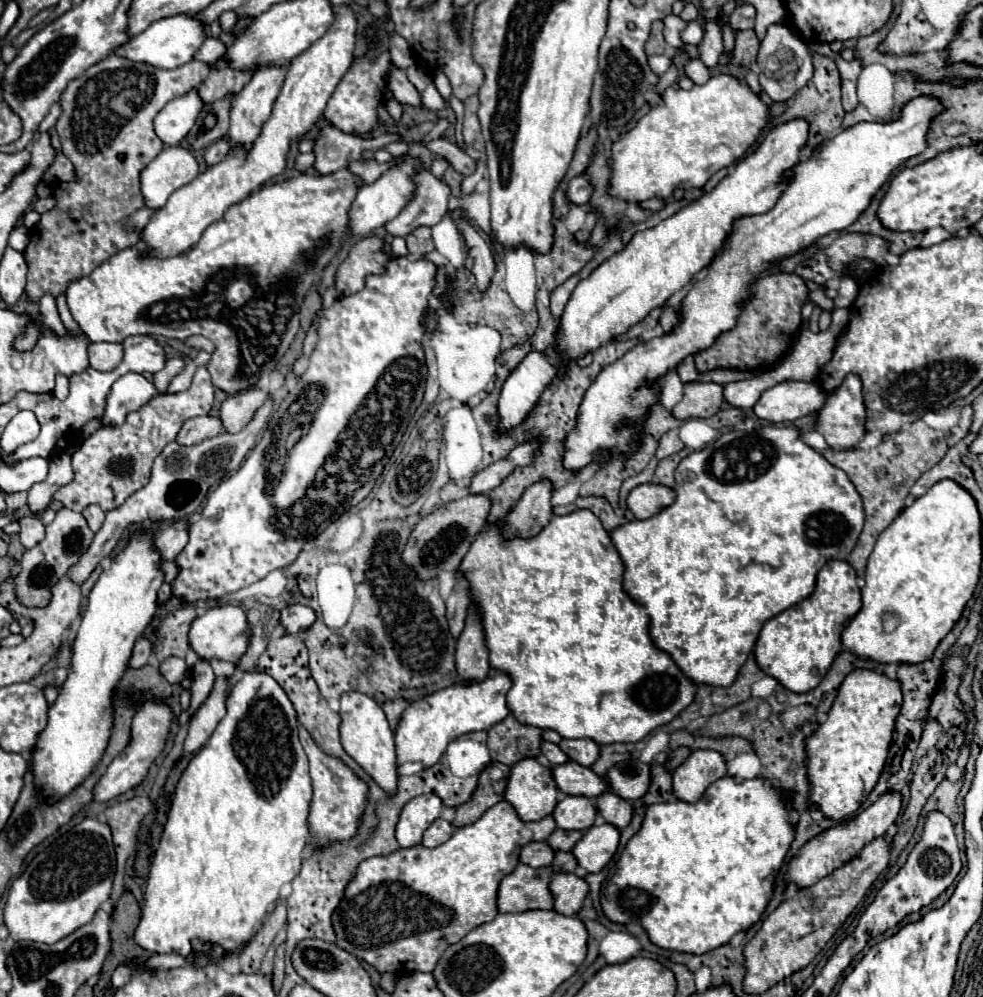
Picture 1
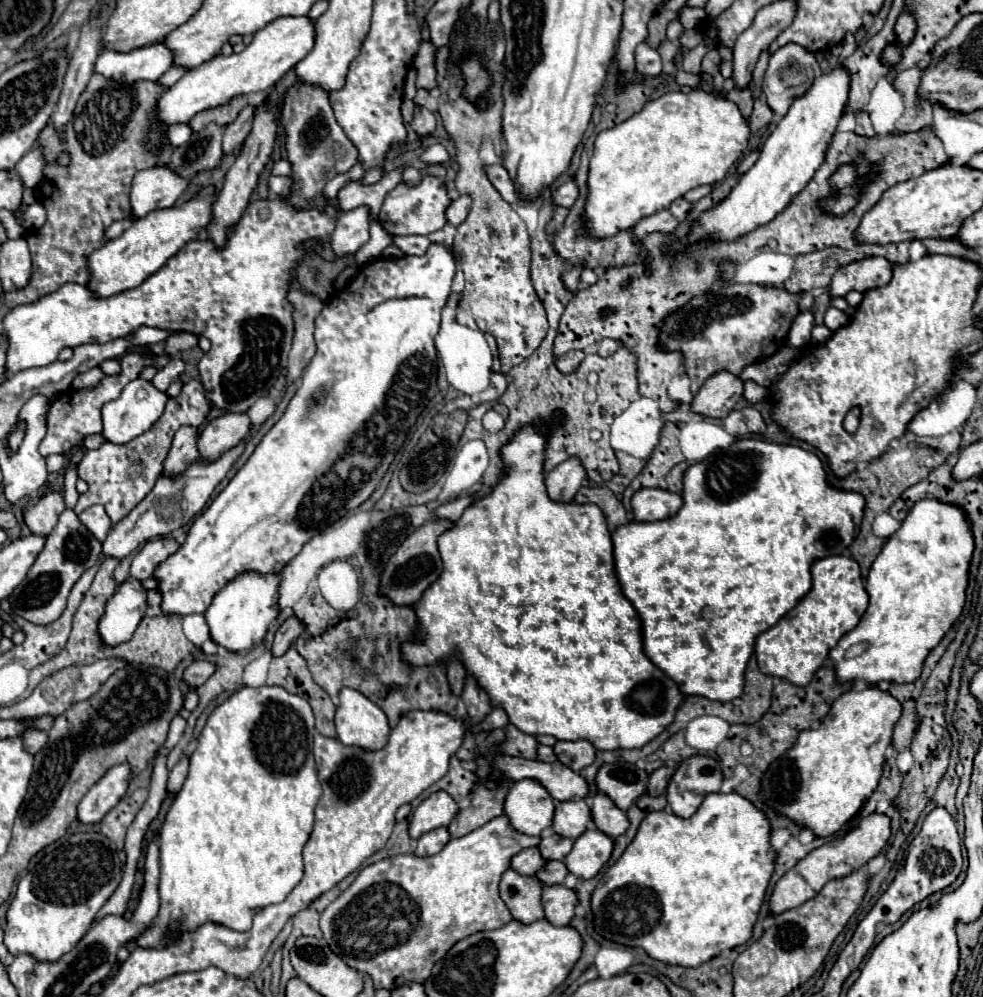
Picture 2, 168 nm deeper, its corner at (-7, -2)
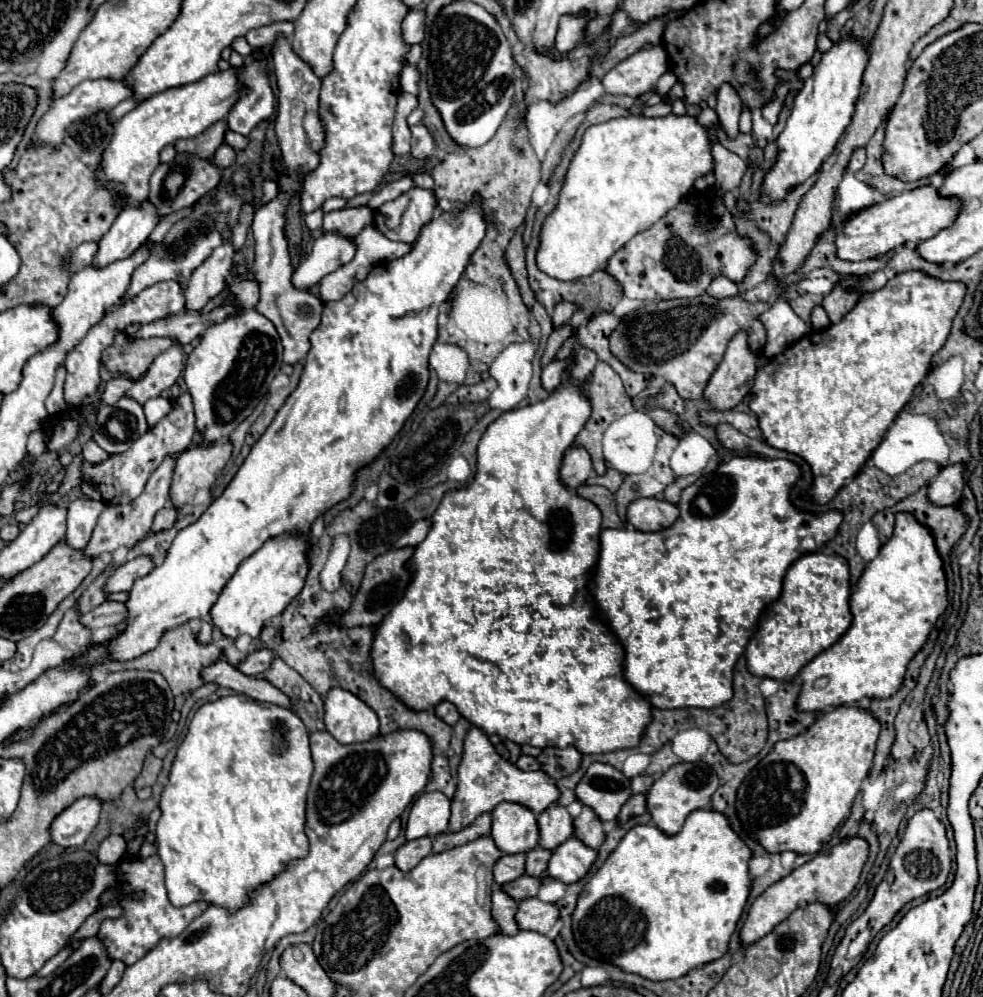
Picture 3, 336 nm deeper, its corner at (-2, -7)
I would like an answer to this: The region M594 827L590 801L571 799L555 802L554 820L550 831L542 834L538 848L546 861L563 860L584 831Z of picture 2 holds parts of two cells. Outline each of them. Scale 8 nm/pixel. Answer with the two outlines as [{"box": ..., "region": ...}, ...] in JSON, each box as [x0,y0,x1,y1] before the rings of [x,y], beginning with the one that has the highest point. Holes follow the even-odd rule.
[{"box":[550,799,594,840],"region":[[[571,799],[555,802],[554,820],[550,831],[575,840],[591,827],[594,827],[594,824],[590,801]]]},{"box":[538,831,574,861],"region":[[[546,831],[542,834],[538,848],[546,861],[563,860],[574,846],[574,839],[564,838],[556,832]]]}]

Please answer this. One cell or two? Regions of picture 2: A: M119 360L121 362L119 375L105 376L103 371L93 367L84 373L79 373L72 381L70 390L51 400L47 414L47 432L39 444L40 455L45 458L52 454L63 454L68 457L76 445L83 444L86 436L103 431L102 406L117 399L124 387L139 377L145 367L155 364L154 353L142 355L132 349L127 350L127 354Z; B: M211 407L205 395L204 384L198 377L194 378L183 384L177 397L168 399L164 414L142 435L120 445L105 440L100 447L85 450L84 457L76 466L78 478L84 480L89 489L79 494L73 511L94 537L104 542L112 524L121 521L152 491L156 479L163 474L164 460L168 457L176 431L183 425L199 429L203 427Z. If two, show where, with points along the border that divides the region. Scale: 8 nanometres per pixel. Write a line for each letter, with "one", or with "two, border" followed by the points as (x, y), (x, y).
A: two, border (105, 376), (89, 389), (71, 388)
B: two, border (79, 515), (88, 506), (98, 503), (104, 508), (107, 516), (113, 523)

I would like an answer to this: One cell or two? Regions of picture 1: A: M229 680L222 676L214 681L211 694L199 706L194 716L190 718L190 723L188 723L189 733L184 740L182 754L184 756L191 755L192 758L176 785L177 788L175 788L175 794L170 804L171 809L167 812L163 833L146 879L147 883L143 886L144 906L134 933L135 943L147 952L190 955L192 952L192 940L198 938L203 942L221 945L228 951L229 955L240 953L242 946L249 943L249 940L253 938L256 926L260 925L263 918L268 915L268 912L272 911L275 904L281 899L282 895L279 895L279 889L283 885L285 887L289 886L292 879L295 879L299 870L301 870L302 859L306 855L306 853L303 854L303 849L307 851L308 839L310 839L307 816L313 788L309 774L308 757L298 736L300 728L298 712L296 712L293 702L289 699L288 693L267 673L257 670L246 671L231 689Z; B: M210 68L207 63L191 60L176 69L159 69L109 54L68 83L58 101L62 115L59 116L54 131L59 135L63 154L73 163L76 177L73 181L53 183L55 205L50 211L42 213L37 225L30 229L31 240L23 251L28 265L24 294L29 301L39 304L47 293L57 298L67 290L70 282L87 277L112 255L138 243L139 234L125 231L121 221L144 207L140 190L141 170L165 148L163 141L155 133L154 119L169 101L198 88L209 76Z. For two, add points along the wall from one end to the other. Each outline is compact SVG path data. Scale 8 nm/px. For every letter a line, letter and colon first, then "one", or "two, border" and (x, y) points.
A: two, border (229, 688), (224, 701), (224, 715), (206, 740), (191, 755)
B: one

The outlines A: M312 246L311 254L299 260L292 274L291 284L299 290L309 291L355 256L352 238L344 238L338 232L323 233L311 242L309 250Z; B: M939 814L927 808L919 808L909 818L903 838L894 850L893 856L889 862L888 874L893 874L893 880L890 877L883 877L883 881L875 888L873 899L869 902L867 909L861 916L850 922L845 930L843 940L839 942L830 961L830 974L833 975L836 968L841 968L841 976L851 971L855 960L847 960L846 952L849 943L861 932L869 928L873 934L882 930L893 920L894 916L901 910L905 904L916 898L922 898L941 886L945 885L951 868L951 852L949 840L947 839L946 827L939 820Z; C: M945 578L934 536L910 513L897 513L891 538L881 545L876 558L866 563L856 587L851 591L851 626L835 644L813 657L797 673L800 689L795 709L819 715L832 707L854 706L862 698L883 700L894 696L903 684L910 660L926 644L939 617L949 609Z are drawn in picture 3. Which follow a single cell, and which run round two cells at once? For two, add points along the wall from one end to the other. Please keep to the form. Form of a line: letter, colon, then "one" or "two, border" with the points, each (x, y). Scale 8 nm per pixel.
A: one
B: one
C: one

